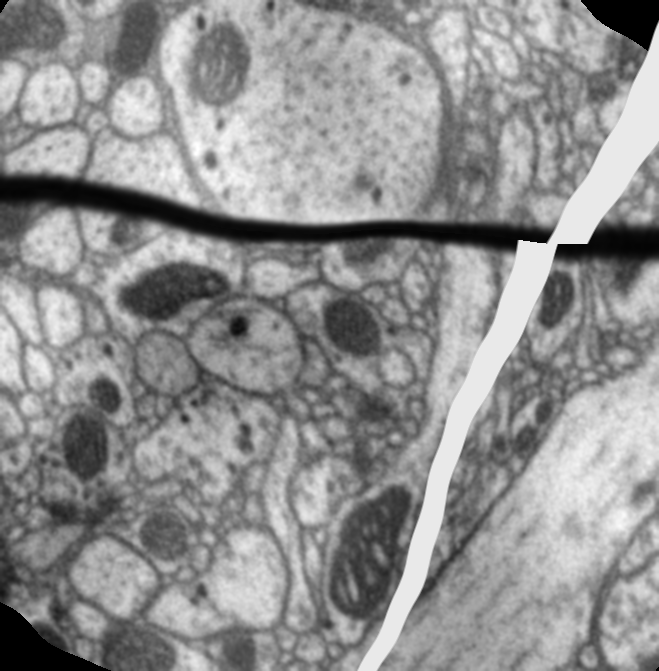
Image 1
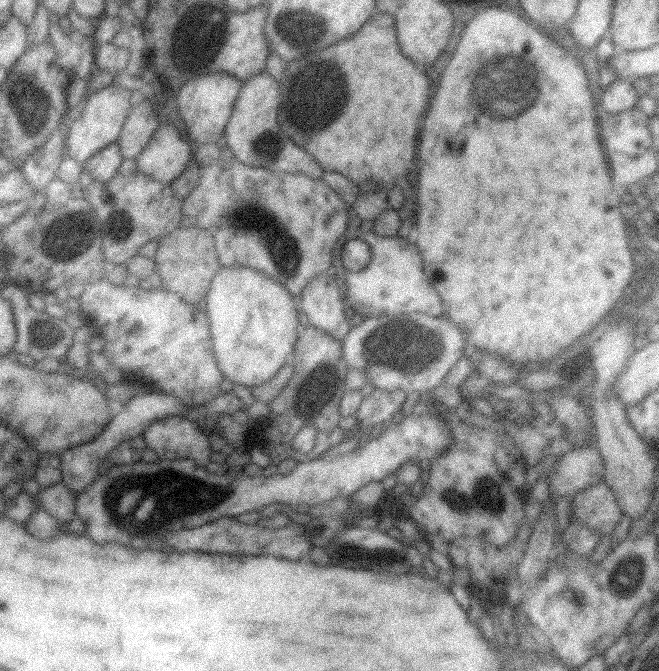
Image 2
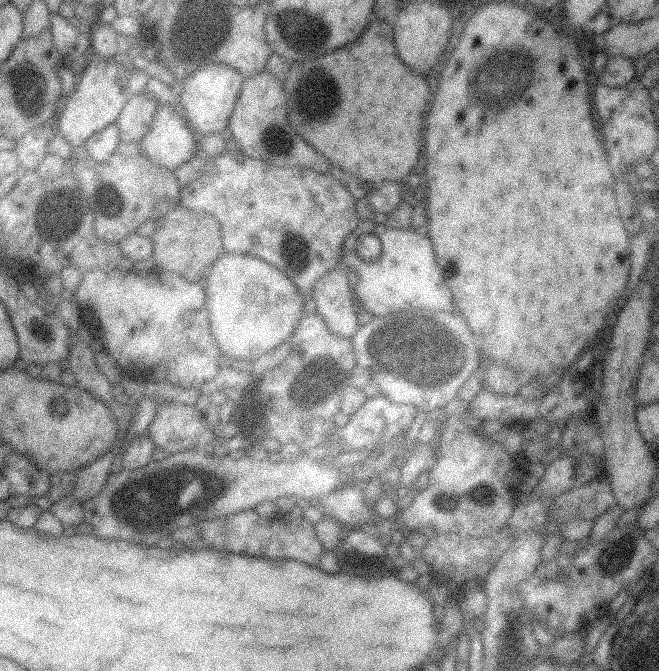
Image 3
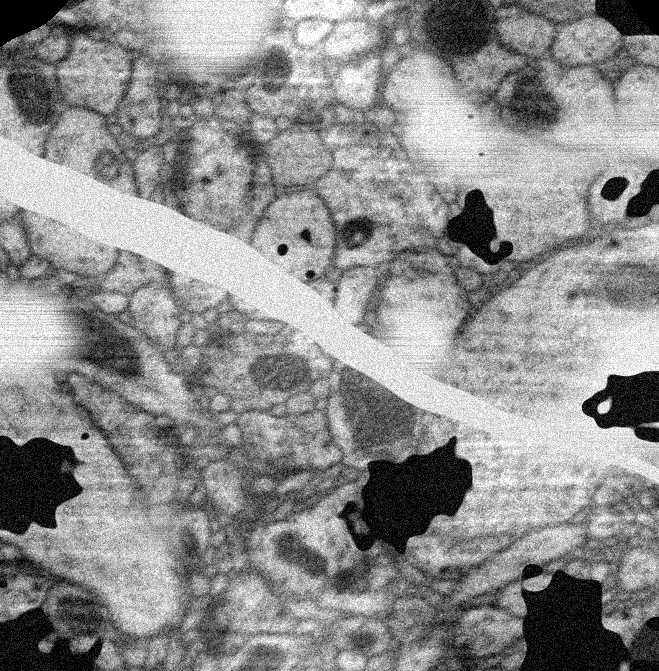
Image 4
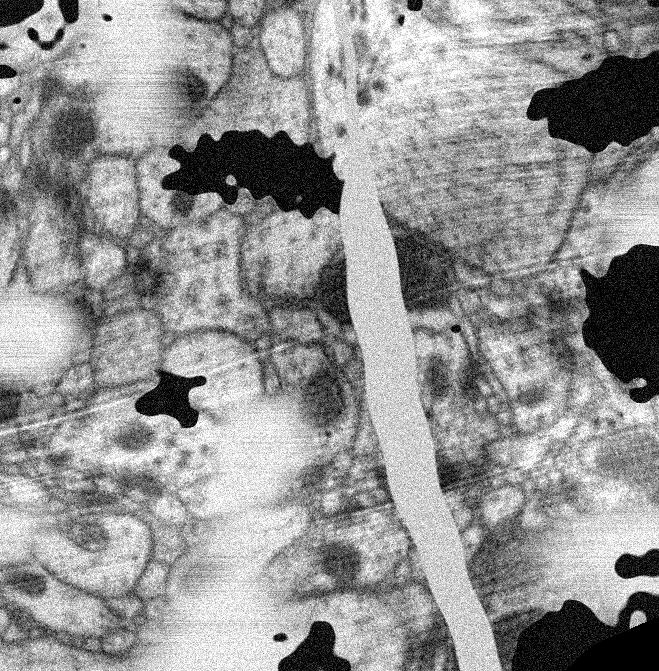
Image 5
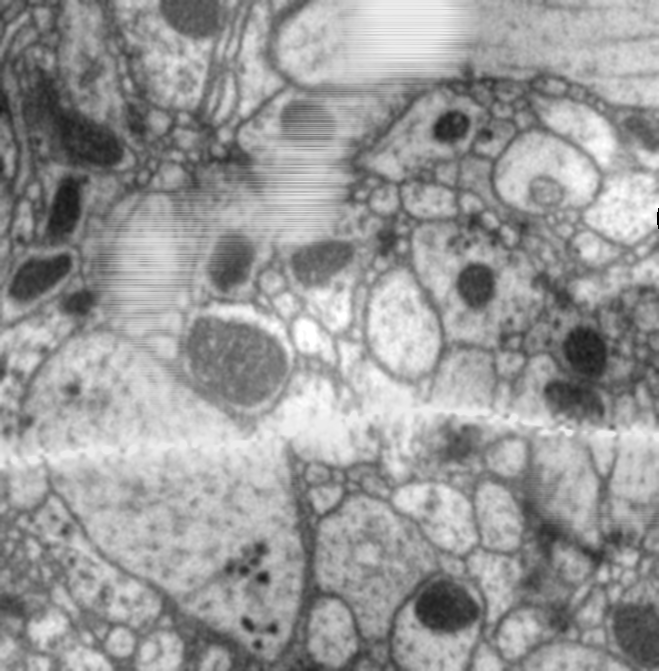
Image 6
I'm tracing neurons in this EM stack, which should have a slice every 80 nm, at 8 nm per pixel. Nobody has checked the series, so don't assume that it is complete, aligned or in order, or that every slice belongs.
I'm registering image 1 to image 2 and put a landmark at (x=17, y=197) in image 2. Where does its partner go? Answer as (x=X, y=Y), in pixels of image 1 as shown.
(x=21, y=465)

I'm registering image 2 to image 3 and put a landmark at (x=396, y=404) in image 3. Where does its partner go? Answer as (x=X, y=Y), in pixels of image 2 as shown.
(x=387, y=396)

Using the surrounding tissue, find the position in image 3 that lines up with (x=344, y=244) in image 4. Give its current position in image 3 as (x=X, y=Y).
(x=294, y=277)

